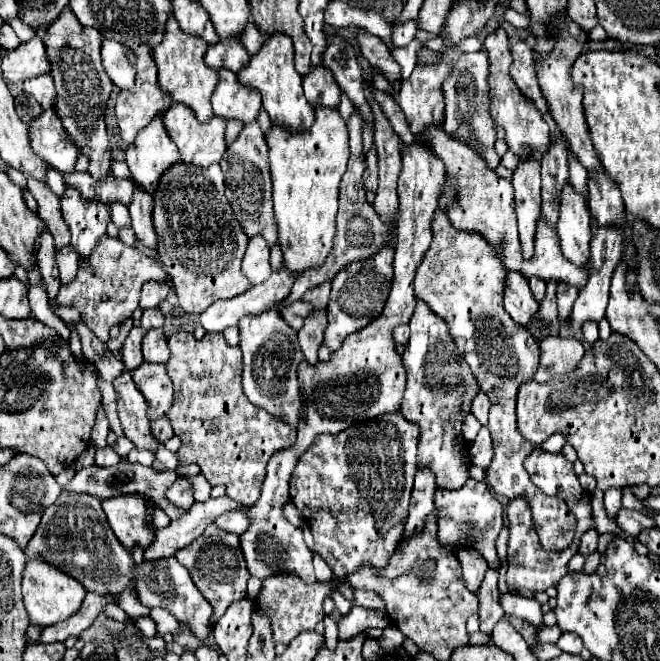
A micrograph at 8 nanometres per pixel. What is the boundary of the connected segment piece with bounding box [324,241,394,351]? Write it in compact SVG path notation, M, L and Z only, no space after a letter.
M386 243L376 255L370 259L352 261L346 265L346 269L340 269L332 281L332 293L328 303L328 325L324 331L324 341L330 351L338 349L342 339L362 327L366 327L370 321L374 321L388 299L390 283L392 283L392 259L394 259L394 243Z

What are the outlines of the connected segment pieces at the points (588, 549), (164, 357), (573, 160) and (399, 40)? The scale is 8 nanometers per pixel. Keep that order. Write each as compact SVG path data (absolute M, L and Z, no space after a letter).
M588 529L588 531L582 535L580 553L582 553L582 555L590 555L592 551L596 551L596 545L598 545L598 531L596 531L596 529Z
M150 329L144 335L142 353L144 353L144 361L150 361L150 363L166 363L168 361L170 351L168 351L164 329Z
M564 141L564 143L566 143L566 149L568 149L568 173L570 173L570 183L574 185L574 189L576 189L578 193L582 193L582 195L588 197L588 187L586 187L588 173L586 173L586 169L580 165L578 157L574 157L574 153L570 151L568 141Z
M414 19L404 21L400 25L394 25L394 33L392 33L392 45L408 45L414 39L418 25Z

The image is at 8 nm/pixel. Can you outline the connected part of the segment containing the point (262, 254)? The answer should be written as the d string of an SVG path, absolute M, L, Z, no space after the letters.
M260 235L250 239L244 261L242 261L242 271L254 285L262 283L262 281L266 281L270 277L270 273L272 273L270 247Z

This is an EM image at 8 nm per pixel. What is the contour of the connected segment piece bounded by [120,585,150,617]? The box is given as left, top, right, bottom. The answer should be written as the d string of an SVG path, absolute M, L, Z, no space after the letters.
M134 585L126 587L120 595L120 607L128 613L128 617L146 617L150 613L148 607L142 607L140 605L140 599L136 599L136 591L134 591Z

